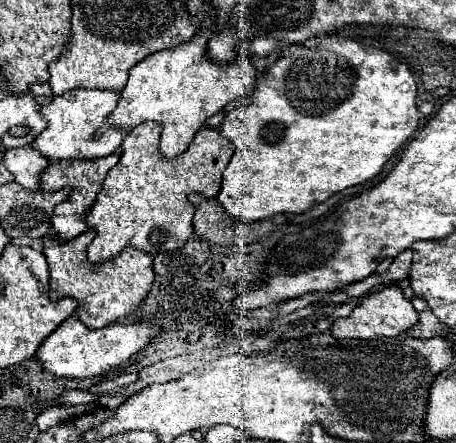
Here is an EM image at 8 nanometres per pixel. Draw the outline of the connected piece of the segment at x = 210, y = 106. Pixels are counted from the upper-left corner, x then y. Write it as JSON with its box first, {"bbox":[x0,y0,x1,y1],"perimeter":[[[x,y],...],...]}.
{"bbox":[94,28,256,158],"perimeter":[[[206,28],[200,36],[194,36],[194,40],[180,44],[180,48],[154,52],[146,56],[146,60],[138,62],[130,70],[130,78],[120,92],[118,106],[108,116],[106,126],[98,130],[94,138],[98,138],[108,128],[132,130],[144,122],[158,122],[162,124],[162,156],[172,158],[174,154],[182,154],[192,142],[194,134],[204,126],[204,122],[220,112],[226,104],[246,94],[246,90],[252,88],[256,80],[252,62],[242,54],[238,56],[238,60],[224,66],[206,60],[206,42],[210,36],[210,28]]]}

